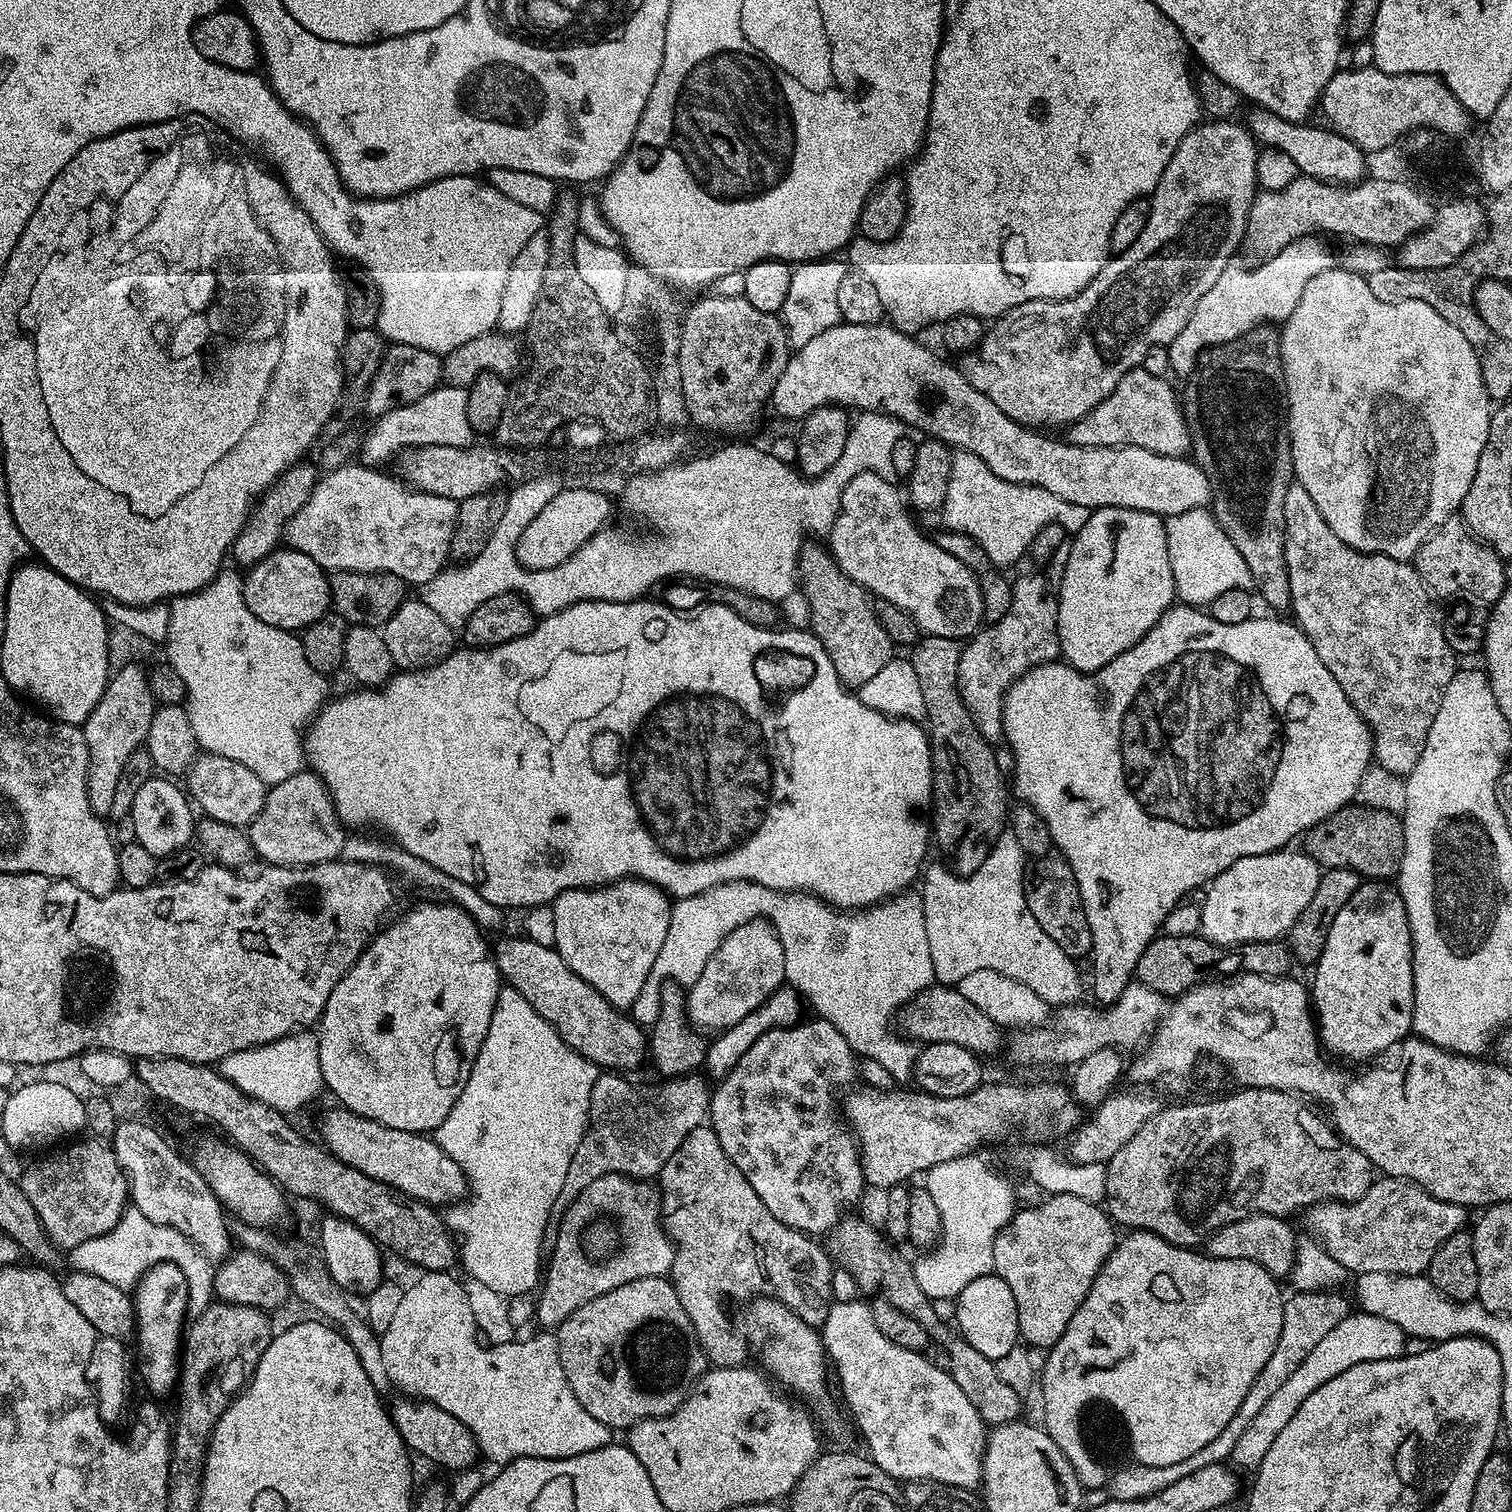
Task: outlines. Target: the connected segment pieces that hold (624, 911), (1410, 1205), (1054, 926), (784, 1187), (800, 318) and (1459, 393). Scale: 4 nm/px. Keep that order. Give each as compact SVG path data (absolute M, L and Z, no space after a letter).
M635 878L615 880L614 883L606 884L599 888L575 888L574 890L566 890L562 894L558 894L558 898L553 900L550 905L554 914L555 950L564 959L566 966L570 966L570 970L574 970L574 974L578 974L578 978L590 982L590 986L594 986L594 990L598 990L598 994L602 994L602 998L606 998L606 1002L610 1002L614 1007L621 1010L631 1009L632 1004L638 998L638 994L642 994L642 986L646 986L648 975L658 958L658 950L662 950L662 942L666 942L666 930L670 930L672 906L673 901L663 888L645 880L637 880Z
M1380 1178L1373 1182L1366 1194L1362 1194L1362 1198L1351 1202L1326 1200L1322 1204L1314 1204L1303 1213L1302 1219L1316 1243L1326 1249L1334 1261L1340 1262L1348 1274L1419 1276L1427 1273L1442 1242L1465 1227L1464 1216L1466 1209L1461 1204L1442 1202L1409 1180Z
M1059 854L1037 856L1027 865L1024 873L1024 893L1030 914L1038 921L1038 926L1066 950L1073 958L1087 957L1092 951L1092 935L1090 922L1086 918L1086 910L1082 902L1082 894L1078 890L1078 882L1074 878L1074 870Z
M819 1018L811 1019L801 1019L800 1023L792 1024L788 1028L771 1028L766 1034L762 1034L762 1038L758 1038L758 1042L754 1042L754 1046L750 1046L750 1050L746 1050L746 1054L742 1054L742 1058L738 1058L738 1066L734 1066L734 1070L730 1070L723 1080L719 1081L711 1093L710 1126L718 1134L718 1142L722 1146L722 1150L726 1150L726 1158L730 1158L730 1162L734 1162L734 1166L738 1166L738 1170L742 1170L742 1174L746 1174L746 1182L750 1182L750 1186L754 1186L754 1194L758 1194L758 1198L762 1198L762 1206L766 1206L766 1210L770 1210L770 1214L774 1214L774 1218L778 1218L778 1222L813 1238L820 1238L833 1231L836 1225L849 1215L850 1210L855 1209L852 1207L859 1202L860 1195L863 1194L864 1188L866 1189L866 1179L864 1166L860 1159L860 1146L838 1107L838 1101L841 1099L840 1088L848 1090L857 1083L855 1080L858 1057L846 1042L846 1038L842 1038L842 1034L838 1034L838 1030L830 1021Z
M821 258L811 262L800 262L793 267L790 290L786 294L782 319L788 331L788 343L793 349L806 346L810 338L816 338L824 330L841 323L838 310L838 285L846 271L846 264L840 258Z
M1333 266L1322 270L1322 274L1318 274L1318 278L1310 278L1310 282L1306 282L1306 290L1302 290L1302 298L1298 298L1298 306L1294 306L1288 319L1283 321L1279 333L1284 390L1288 398L1286 409L1288 437L1292 443L1292 470L1295 483L1302 485L1306 494L1310 494L1314 506L1318 506L1318 514L1322 514L1322 518L1326 518L1326 526L1330 526L1330 530L1334 530L1334 534L1338 534L1338 538L1342 538L1342 542L1346 542L1352 548L1357 548L1359 552L1380 552L1383 556L1389 556L1395 560L1411 561L1422 546L1422 542L1426 542L1428 535L1461 511L1466 494L1470 490L1470 482L1474 482L1474 474L1478 470L1478 458L1482 458L1482 450L1486 446L1486 438L1490 434L1494 401L1488 396L1487 388L1483 384L1483 370L1480 369L1478 355L1469 342L1466 342L1462 330L1458 330L1458 326L1450 326L1450 322L1446 322L1446 318L1442 318L1442 314L1438 314L1438 310L1434 310L1434 306L1426 306L1426 302L1414 302L1413 300L1410 302L1378 302L1378 298L1374 298L1373 292L1370 291L1367 279L1356 272L1348 271L1343 266Z

